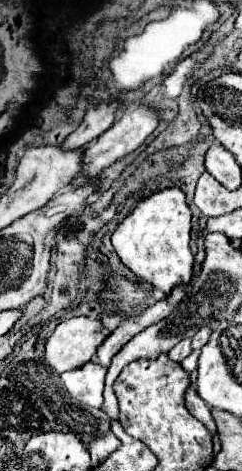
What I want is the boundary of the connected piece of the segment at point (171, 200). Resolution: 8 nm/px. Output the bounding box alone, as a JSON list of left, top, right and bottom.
[111,187,195,295]

